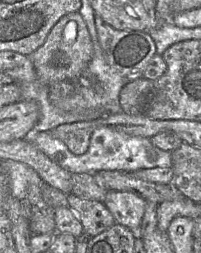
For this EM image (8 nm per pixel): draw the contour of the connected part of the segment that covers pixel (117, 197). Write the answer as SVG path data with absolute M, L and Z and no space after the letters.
M107 191L103 201L116 223L123 225L135 234L141 227L146 201L130 192Z

